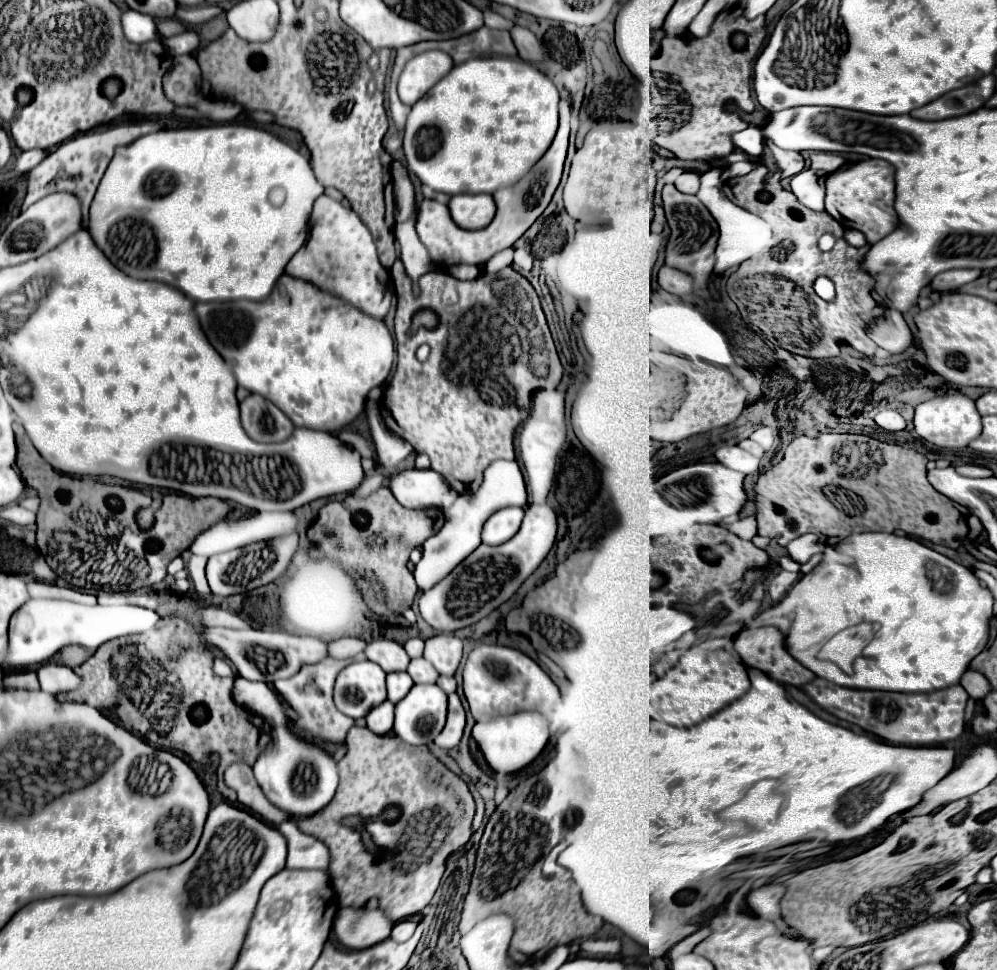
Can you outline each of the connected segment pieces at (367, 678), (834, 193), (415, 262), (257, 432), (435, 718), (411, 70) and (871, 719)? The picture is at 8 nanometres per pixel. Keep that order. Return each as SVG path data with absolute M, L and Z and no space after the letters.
M369 660L353 662L337 676L335 706L343 714L357 720L385 700L385 672L377 664Z
M861 160L847 170L831 174L827 178L825 210L841 222L843 228L857 228L867 236L869 244L885 238L899 224L893 208L895 202L895 168L885 160Z
M417 208L413 212L411 220L407 220L395 228L395 238L401 244L401 262L411 280L417 280L423 274L435 270L435 264L431 262L427 248L421 244L421 240L417 238L417 232L415 232L416 211Z
M249 394L241 402L241 424L255 442L283 442L295 430L293 422L259 394Z
M415 684L395 706L393 732L407 744L429 744L443 730L445 716L447 694L437 684Z
M427 50L411 58L399 78L399 98L413 106L421 96L425 96L433 84L437 84L449 70L453 60L441 50Z
M815 678L805 686L805 692L829 714L863 728L891 744L903 746L939 746L961 736L965 728L963 710L969 694L963 686L949 686L937 692L925 694L899 694L899 692L873 692L873 690L853 690L837 686L829 680Z

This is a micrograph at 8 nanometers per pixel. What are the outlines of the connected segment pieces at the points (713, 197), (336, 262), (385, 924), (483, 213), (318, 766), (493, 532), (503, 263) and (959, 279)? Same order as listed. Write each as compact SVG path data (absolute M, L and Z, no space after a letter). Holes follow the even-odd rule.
M713 167L711 170L705 172L705 174L701 174L701 188L697 192L697 198L713 214L713 218L719 224L719 232L721 232L719 244L717 244L717 252L715 252L717 254L715 274L723 274L725 270L729 270L733 266L739 266L749 256L755 256L757 252L761 252L761 248L765 248L769 244L769 240L771 240L771 226L763 218L759 218L759 216L755 216L755 214L751 214L751 212L735 206L721 192L721 175L722 169L719 167Z
M325 194L315 200L309 222L311 228L307 242L289 260L285 272L309 280L313 284L319 284L319 288L333 292L335 296L363 310L365 314L383 320L393 298L391 274L385 268L381 268L377 248L367 226L351 208L345 208L339 202L329 200L329 196Z
M365 906L363 908L341 908L333 922L337 940L351 950L371 948L387 940L393 926L395 922L391 922L383 910L379 910L379 916L377 916L377 908L369 910Z
M457 194L449 202L453 220L465 230L481 230L495 216L495 202L489 194Z
M275 728L271 732L271 742L265 748L265 752L262 752L257 758L253 772L255 772L257 784L261 786L267 800L291 816L311 816L311 814L319 812L321 808L325 808L331 802L331 798L335 796L337 784L339 784L337 762L327 752L319 750L317 746L311 746L311 744L299 740L297 736L293 736L287 728ZM299 766L305 766L303 770L299 770L301 774L309 774L309 766L311 766L313 776L311 776L311 782L307 782L305 786L293 784L293 778L295 778Z
M503 508L501 512L495 512L485 522L483 544L497 546L513 538L521 526L521 520L523 520L523 508Z
M513 248L503 250L503 252L499 252L497 256L493 256L493 258L487 262L487 272L495 274L495 272L499 272L501 268L511 266L511 262L513 262Z
M951 270L941 272L933 278L931 286L937 292L957 292L961 286L977 280L981 276L981 270Z

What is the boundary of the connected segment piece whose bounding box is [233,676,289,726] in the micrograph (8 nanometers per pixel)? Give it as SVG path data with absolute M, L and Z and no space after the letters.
M237 676L233 686L233 700L259 716L263 716L271 726L287 726L289 718L285 714L279 694L265 682L251 682Z

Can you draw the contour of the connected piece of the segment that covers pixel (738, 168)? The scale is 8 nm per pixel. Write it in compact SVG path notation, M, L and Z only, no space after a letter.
M749 160L749 162L735 162L735 164L729 166L729 174L731 174L731 176L745 176L747 172L753 172L757 164L759 164L759 162L755 162L755 160Z

